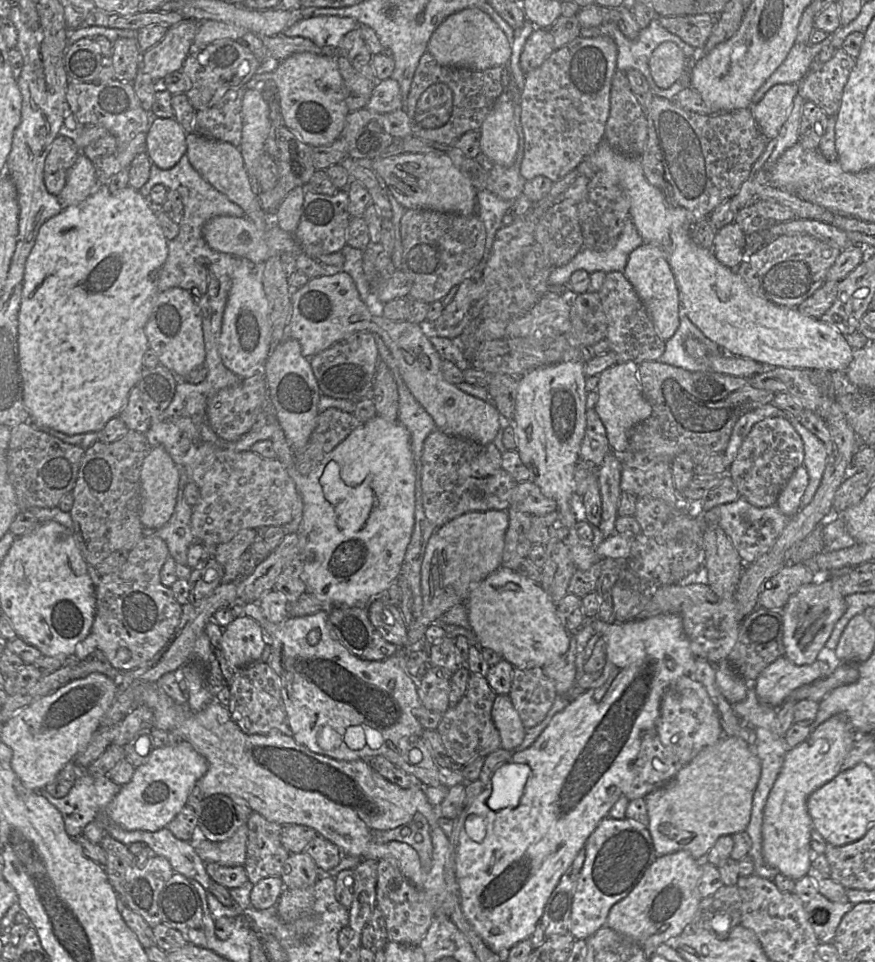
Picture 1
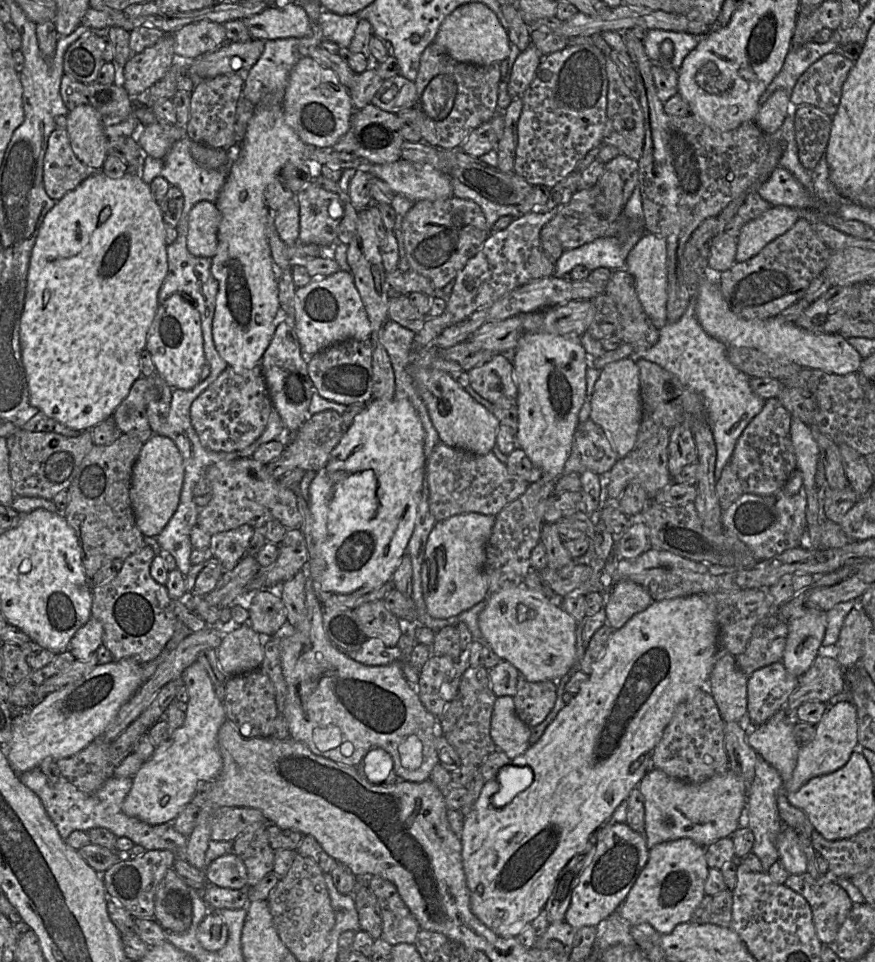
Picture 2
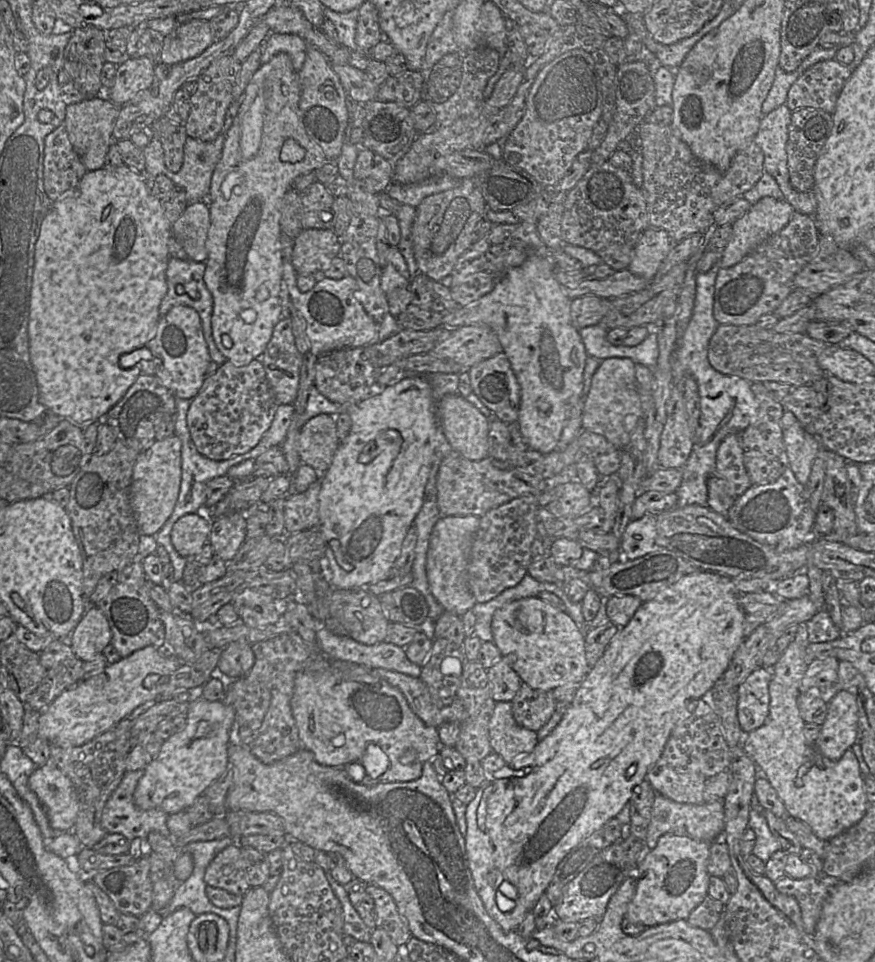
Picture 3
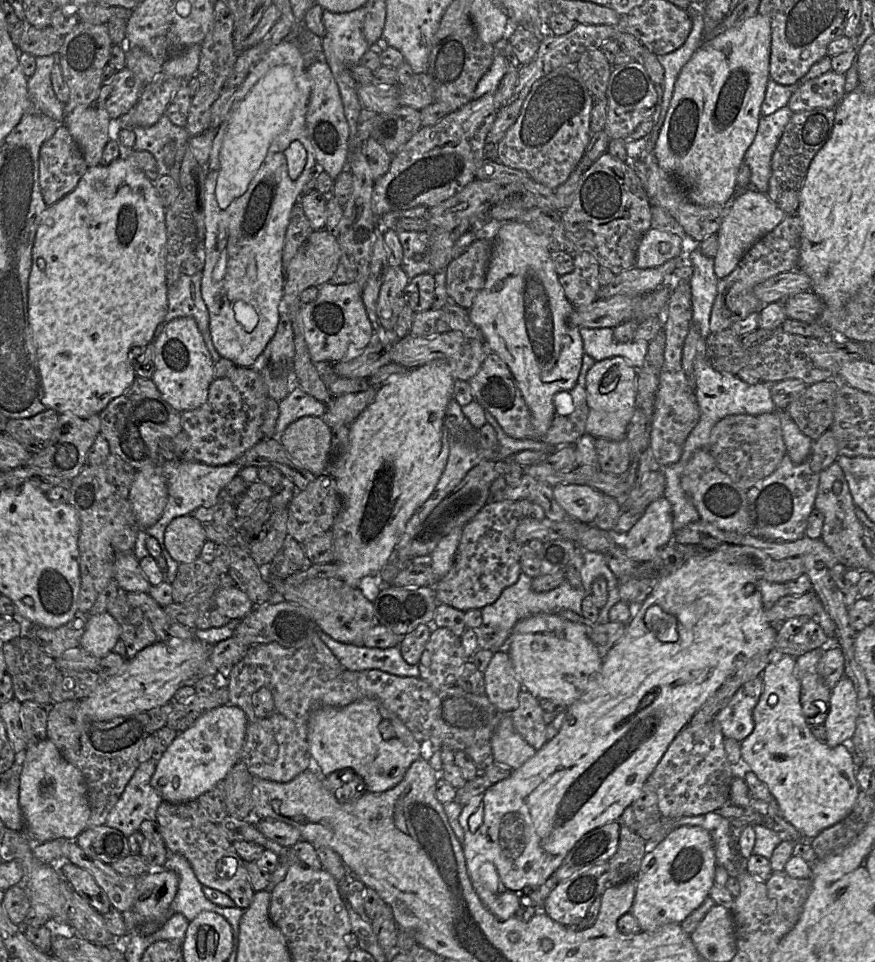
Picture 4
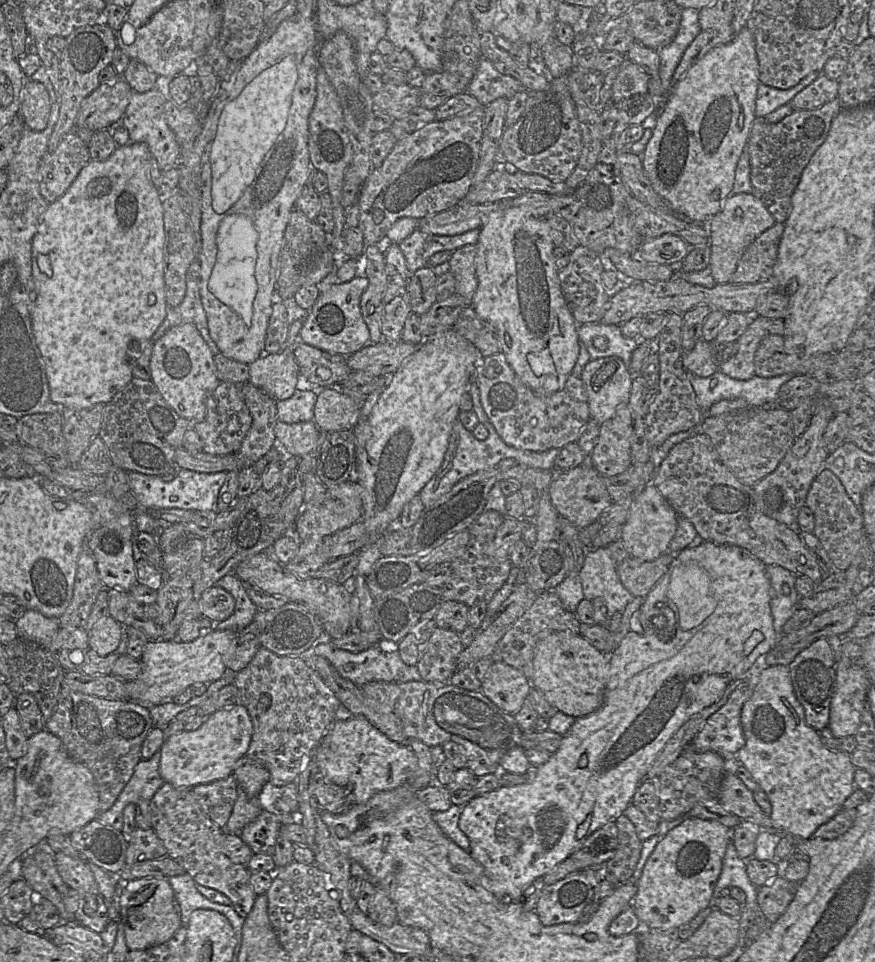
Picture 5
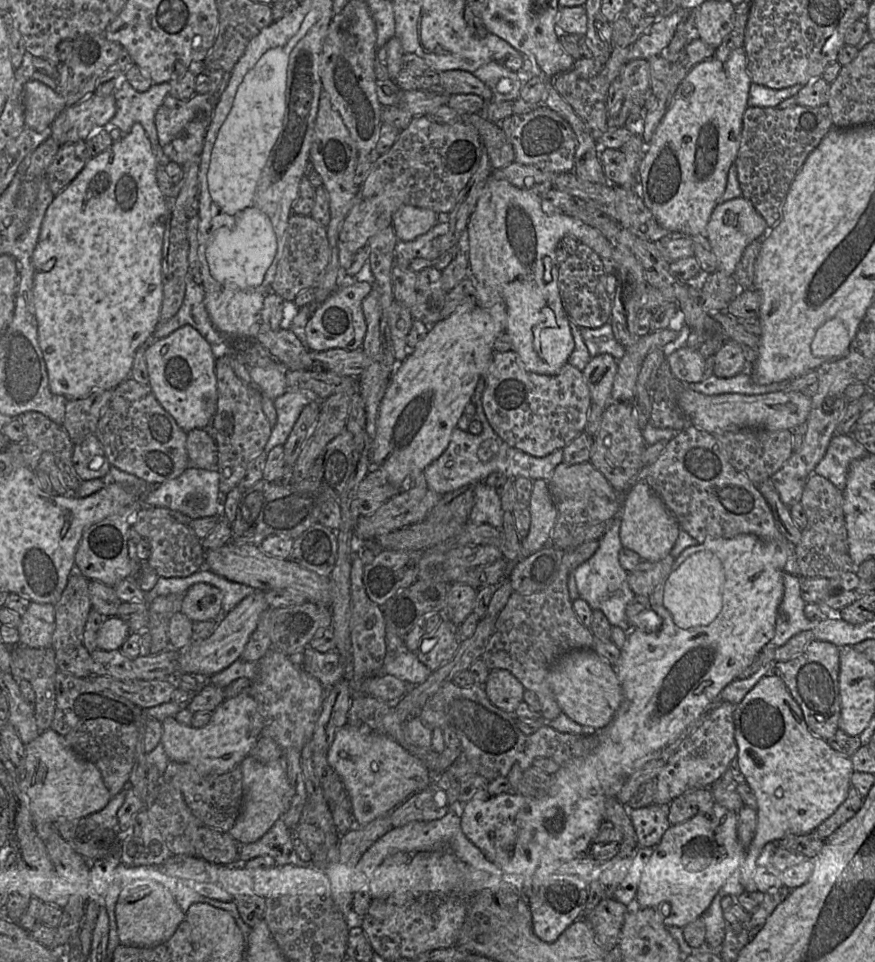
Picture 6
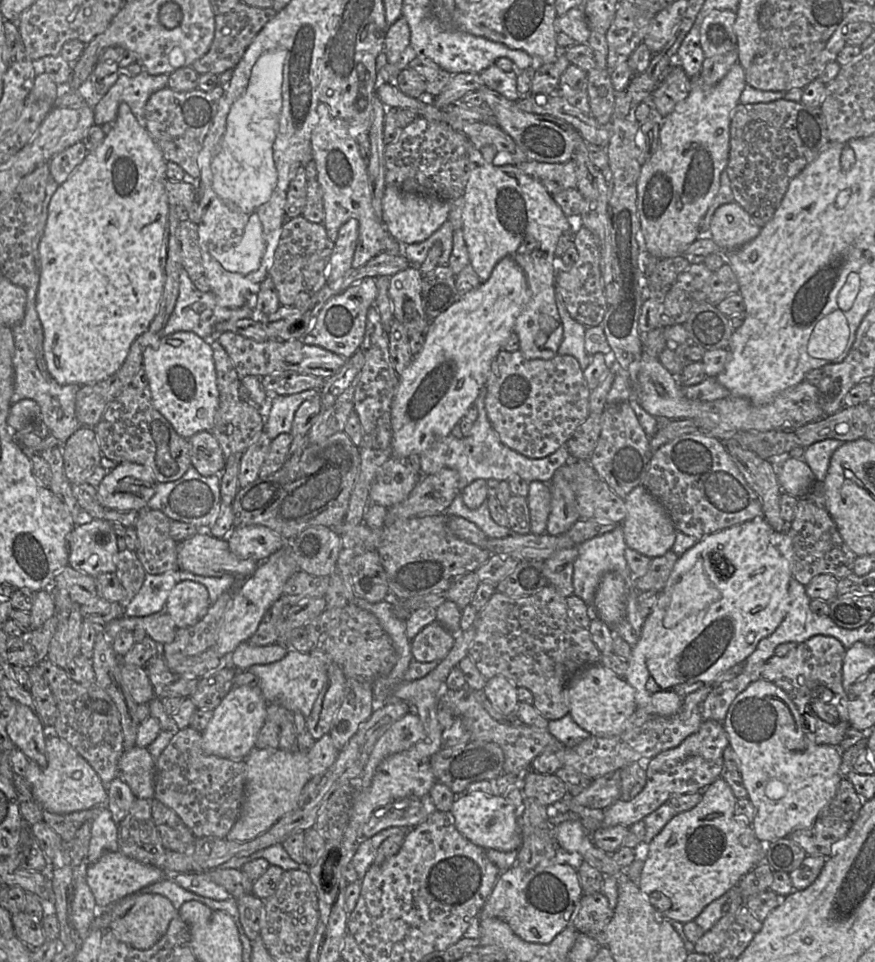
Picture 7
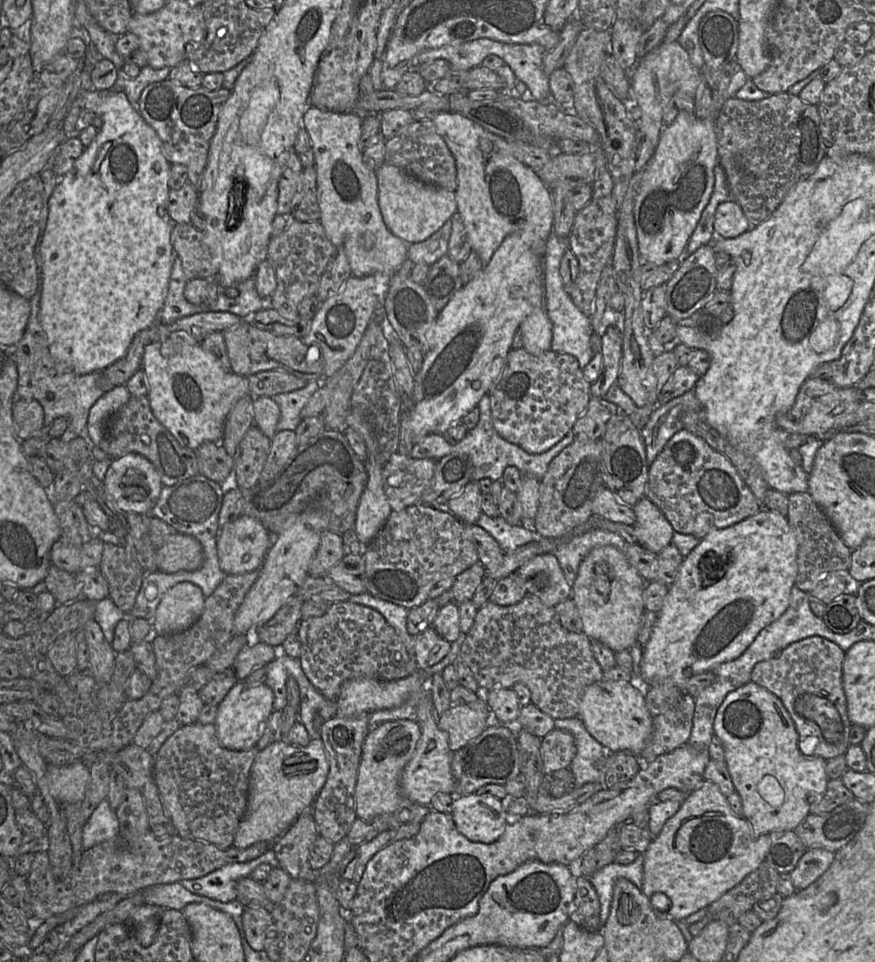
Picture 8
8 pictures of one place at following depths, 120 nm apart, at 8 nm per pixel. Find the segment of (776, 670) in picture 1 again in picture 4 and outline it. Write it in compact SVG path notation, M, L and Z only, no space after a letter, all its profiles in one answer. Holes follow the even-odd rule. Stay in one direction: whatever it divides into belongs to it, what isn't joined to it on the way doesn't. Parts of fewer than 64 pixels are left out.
M761 676L743 684L713 721L725 738L742 742L754 729L753 710L763 689Z

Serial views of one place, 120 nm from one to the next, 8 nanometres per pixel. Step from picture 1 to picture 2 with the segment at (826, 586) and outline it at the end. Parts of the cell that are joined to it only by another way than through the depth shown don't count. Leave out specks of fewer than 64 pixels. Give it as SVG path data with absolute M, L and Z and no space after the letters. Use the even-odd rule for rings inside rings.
M817 609L805 610L805 614L787 622L788 636L782 657L786 670L802 676L812 665L825 635L826 612Z

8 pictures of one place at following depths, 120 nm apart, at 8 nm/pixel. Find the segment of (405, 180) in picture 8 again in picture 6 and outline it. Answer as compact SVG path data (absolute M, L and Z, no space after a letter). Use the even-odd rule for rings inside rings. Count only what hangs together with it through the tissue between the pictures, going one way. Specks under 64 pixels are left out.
M411 205L400 207L393 214L393 228L399 241L414 240L438 223L438 214L430 209Z

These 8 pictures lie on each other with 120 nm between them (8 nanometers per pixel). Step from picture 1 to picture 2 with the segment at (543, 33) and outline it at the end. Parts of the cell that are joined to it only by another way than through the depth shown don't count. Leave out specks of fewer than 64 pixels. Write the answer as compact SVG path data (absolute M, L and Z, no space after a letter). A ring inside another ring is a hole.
M532 42L519 54L514 62L507 84L508 94L512 99L521 98L533 81L536 70L543 57Z

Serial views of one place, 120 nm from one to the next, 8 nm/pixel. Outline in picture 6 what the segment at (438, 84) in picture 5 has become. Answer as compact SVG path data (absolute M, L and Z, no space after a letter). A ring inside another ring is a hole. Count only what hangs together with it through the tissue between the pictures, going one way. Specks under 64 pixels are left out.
M446 70L440 72L439 85L449 94L476 94L485 101L490 101L493 94L490 88L473 73L465 70Z

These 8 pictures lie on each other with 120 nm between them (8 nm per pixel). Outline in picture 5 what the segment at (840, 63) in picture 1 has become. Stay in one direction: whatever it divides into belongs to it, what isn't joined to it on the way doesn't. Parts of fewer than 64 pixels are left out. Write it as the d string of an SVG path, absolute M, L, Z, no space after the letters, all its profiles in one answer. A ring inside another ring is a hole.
M820 74L789 102L794 110L814 110L837 98L838 80Z

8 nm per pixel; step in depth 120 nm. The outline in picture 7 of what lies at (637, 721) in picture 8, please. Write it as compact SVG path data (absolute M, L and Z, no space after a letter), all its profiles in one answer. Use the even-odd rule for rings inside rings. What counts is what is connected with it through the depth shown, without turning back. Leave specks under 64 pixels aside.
M601 663L581 669L568 680L565 700L576 724L595 737L620 734L637 710L634 688L624 677L619 677Z

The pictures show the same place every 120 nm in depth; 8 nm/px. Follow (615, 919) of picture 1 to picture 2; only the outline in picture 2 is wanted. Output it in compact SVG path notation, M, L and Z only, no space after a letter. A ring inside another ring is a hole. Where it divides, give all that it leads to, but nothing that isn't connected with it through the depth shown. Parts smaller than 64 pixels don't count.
M681 838L659 843L649 850L646 865L617 911L631 927L640 923L649 923L660 935L669 934L676 925L690 921L693 911L705 896L704 883L708 870L706 848L693 840Z

